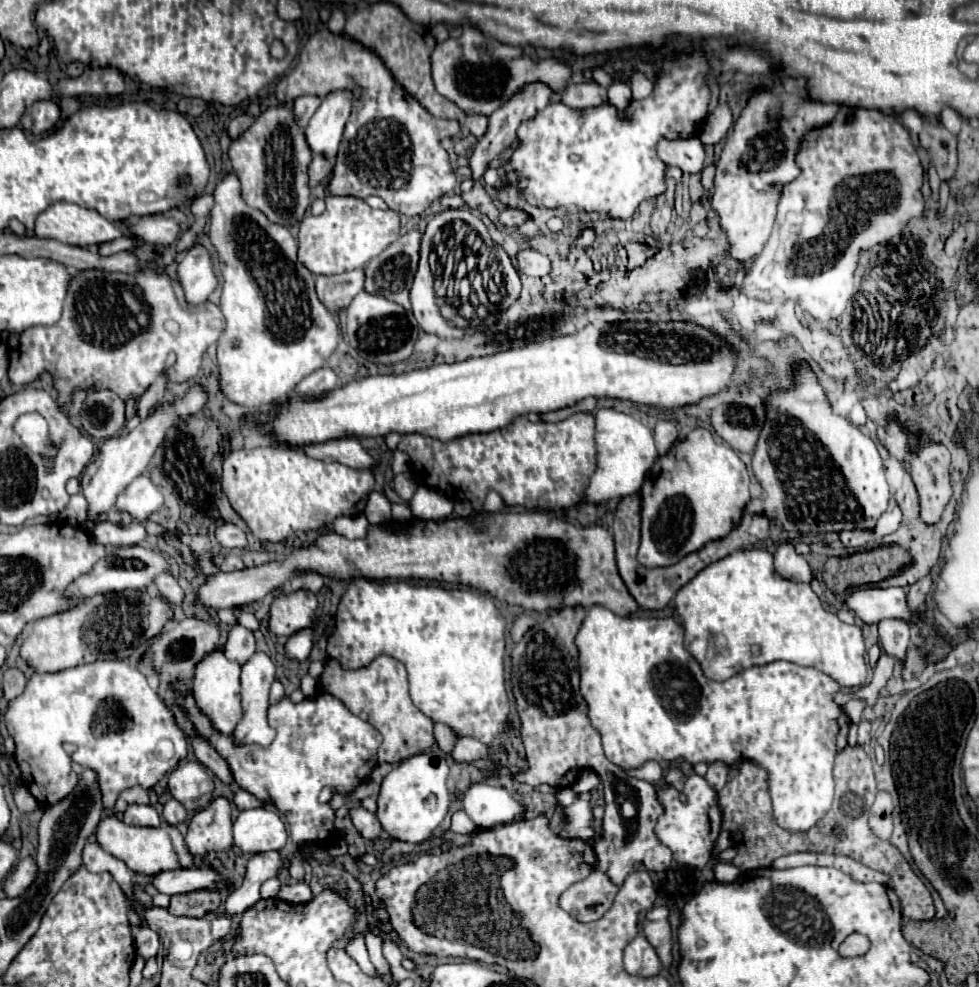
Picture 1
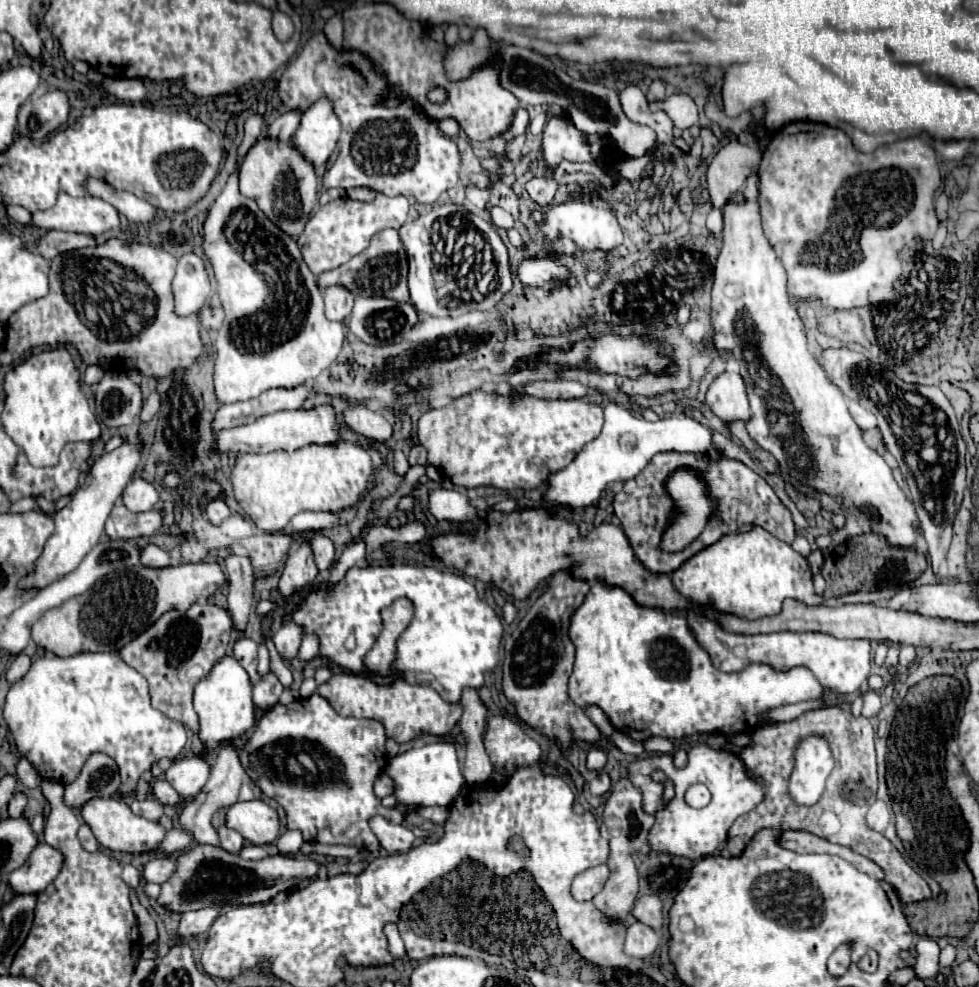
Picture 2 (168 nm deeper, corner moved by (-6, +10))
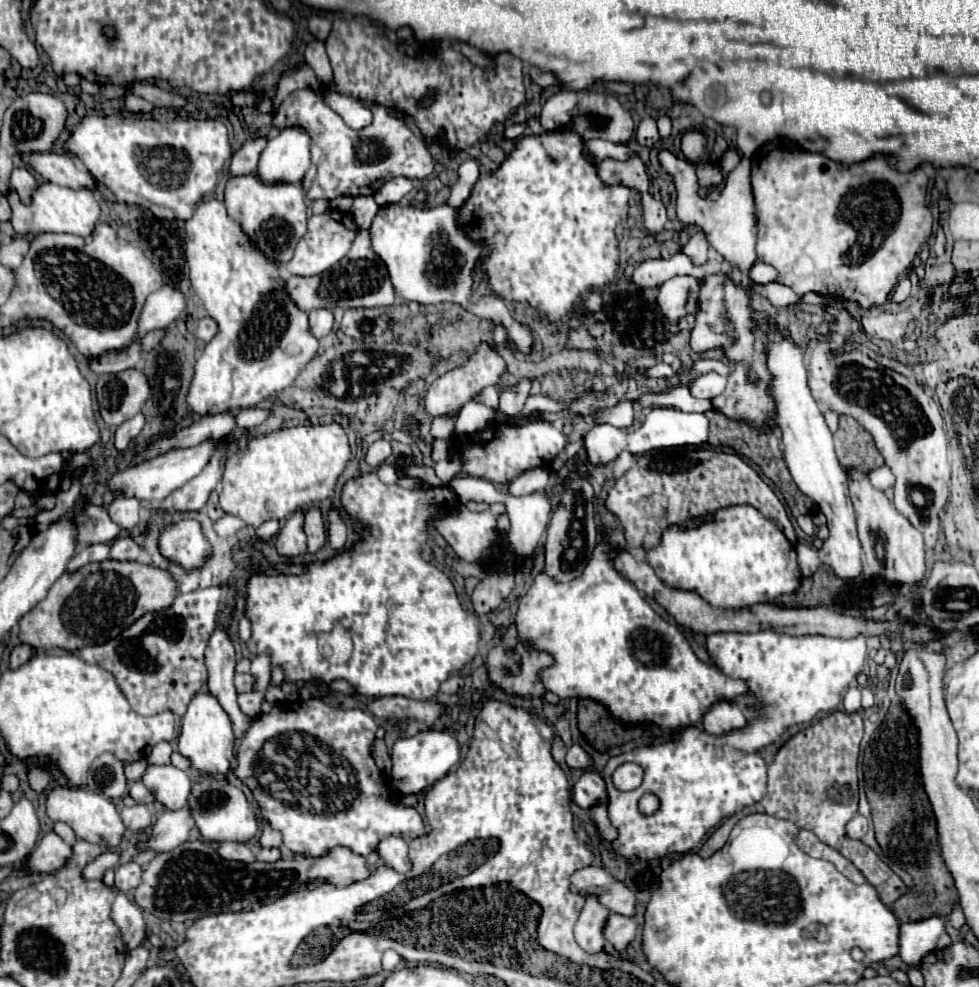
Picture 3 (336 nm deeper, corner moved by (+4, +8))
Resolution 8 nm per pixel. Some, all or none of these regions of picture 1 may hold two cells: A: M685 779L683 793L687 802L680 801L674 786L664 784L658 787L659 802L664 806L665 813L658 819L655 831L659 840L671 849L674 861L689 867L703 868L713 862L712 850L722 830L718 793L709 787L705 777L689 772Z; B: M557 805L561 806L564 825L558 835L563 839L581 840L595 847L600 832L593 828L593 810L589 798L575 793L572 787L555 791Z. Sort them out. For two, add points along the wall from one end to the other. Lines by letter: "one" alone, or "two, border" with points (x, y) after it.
A: one
B: one

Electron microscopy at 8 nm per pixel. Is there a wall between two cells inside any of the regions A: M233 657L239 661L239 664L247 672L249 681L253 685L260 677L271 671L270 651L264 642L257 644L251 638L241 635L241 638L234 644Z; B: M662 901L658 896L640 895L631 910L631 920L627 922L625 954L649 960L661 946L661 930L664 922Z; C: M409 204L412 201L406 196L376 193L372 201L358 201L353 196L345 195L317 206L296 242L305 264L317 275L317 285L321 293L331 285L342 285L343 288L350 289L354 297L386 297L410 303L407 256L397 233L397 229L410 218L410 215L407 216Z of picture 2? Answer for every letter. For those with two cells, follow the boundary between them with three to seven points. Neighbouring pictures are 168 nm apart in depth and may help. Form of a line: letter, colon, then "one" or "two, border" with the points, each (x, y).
A: two, border (258, 644), (257, 670), (260, 676)
B: two, border (633, 919), (636, 918), (650, 925), (660, 934)
C: two, border (396, 229), (385, 227), (377, 231), (359, 253), (353, 255), (337, 267), (317, 275)

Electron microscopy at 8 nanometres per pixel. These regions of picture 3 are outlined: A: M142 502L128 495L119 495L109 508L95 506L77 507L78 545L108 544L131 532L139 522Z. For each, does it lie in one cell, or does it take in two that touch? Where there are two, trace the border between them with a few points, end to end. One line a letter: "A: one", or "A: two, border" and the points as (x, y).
A: two, border (108, 508), (108, 515), (127, 532)

